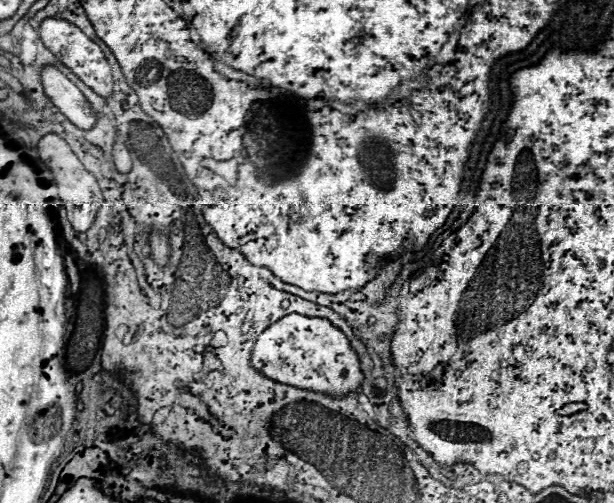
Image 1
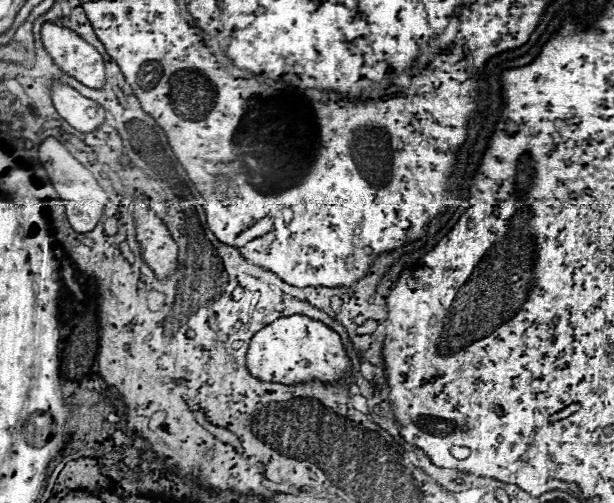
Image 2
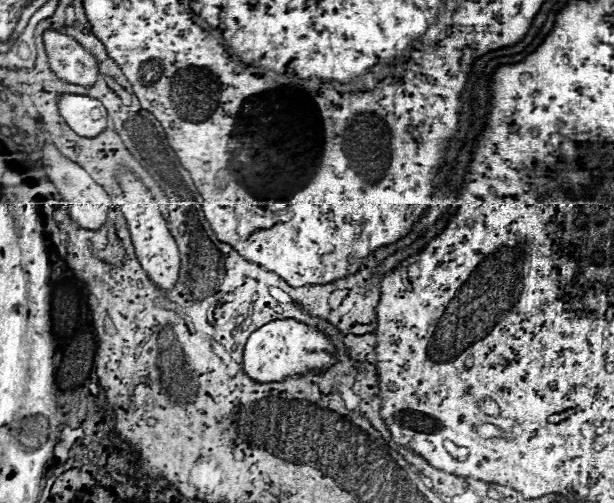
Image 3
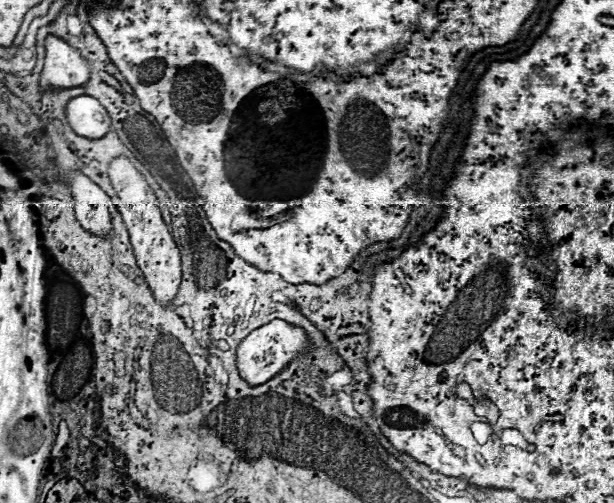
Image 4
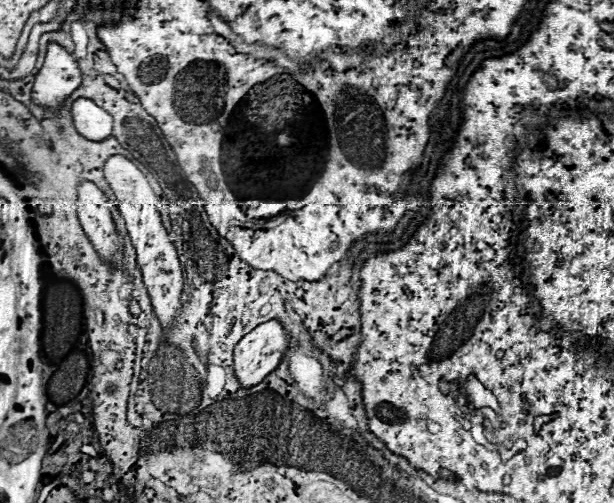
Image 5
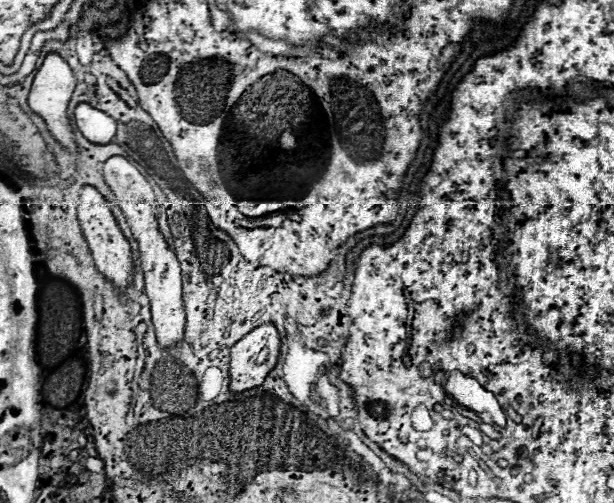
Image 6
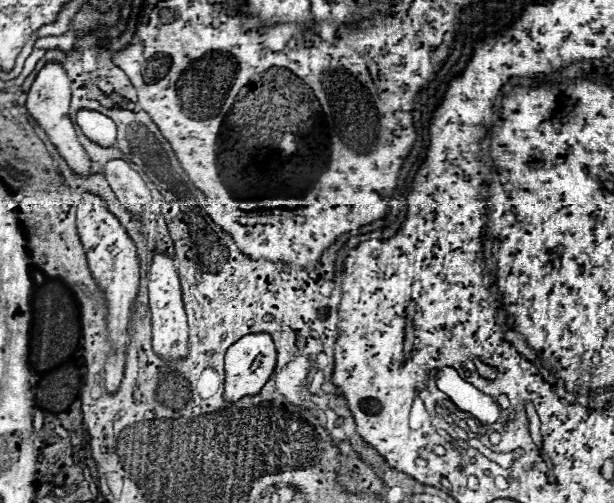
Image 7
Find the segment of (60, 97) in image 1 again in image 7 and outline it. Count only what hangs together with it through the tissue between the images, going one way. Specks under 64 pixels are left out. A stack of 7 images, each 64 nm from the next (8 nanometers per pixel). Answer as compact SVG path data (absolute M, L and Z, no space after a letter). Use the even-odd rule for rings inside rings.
M82 108L76 114L76 124L84 132L84 136L90 138L92 142L96 142L100 146L114 146L114 142L116 142L116 124L112 122L112 118L100 114L96 110Z

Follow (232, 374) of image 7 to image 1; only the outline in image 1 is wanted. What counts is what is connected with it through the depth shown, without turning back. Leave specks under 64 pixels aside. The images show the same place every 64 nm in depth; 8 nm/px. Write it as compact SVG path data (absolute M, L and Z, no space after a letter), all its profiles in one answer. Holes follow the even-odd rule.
M288 314L260 334L252 350L252 366L270 380L322 392L332 398L348 396L364 384L358 354L352 350L344 332L326 318L310 318L302 314Z

